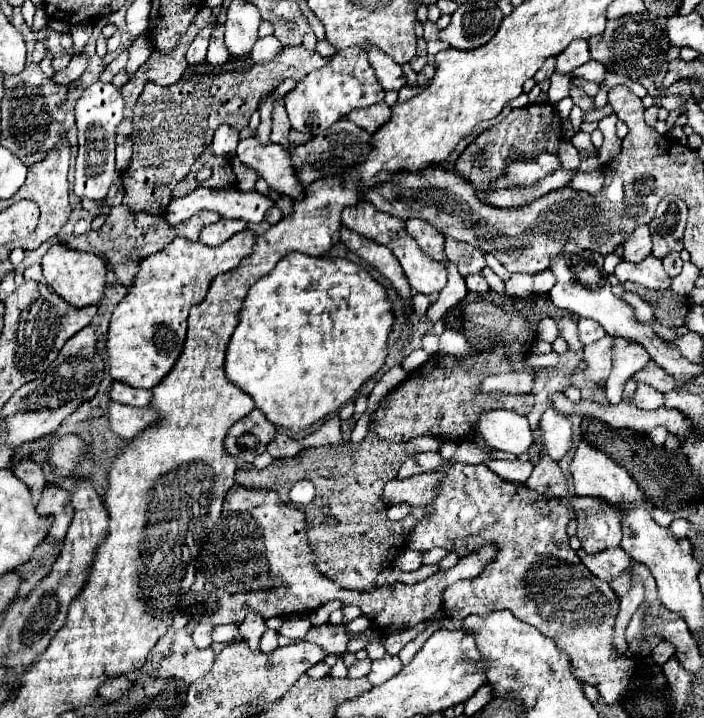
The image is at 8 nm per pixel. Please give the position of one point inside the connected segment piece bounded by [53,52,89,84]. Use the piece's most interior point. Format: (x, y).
(76, 67)

